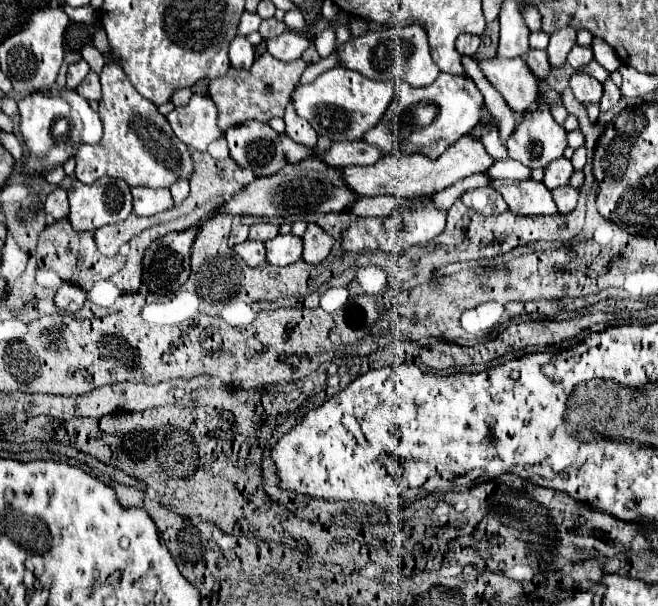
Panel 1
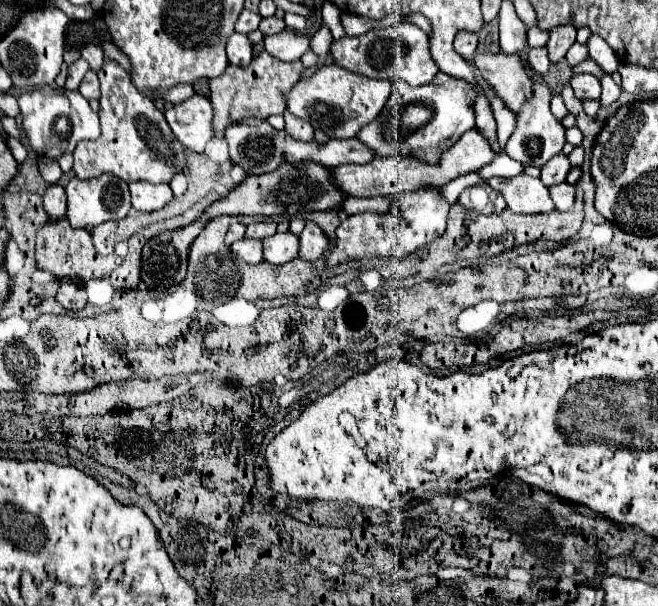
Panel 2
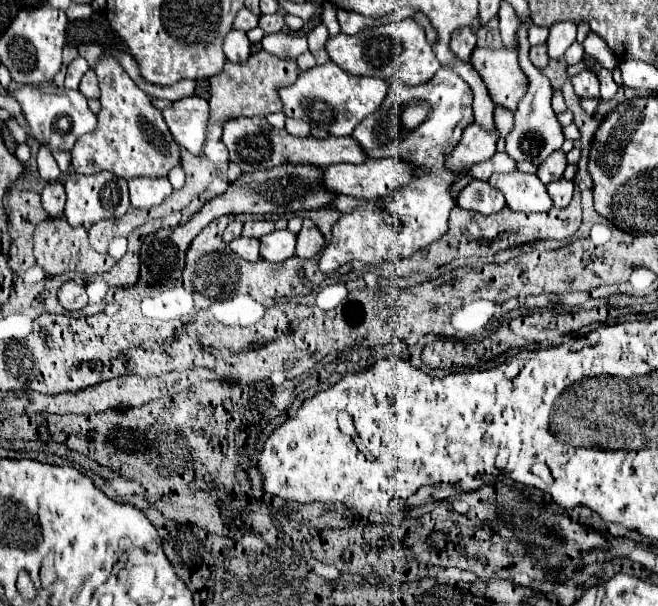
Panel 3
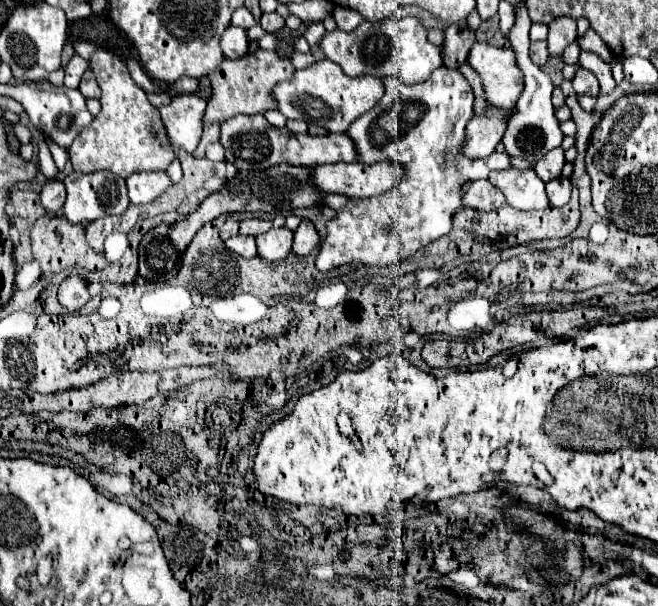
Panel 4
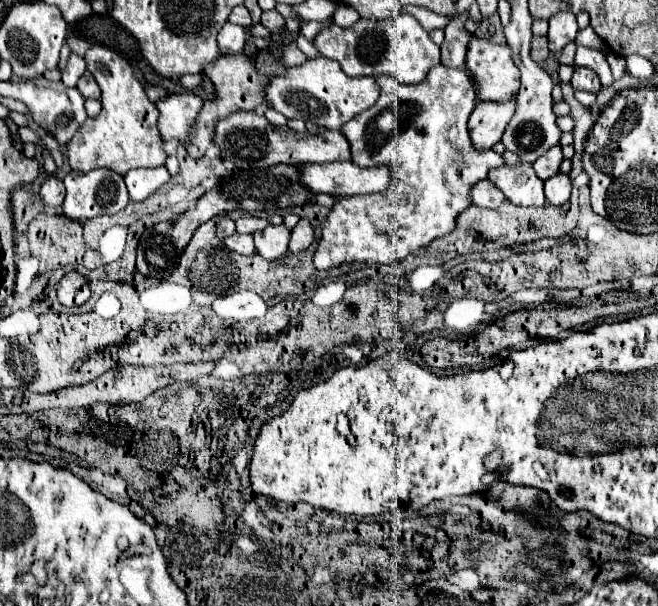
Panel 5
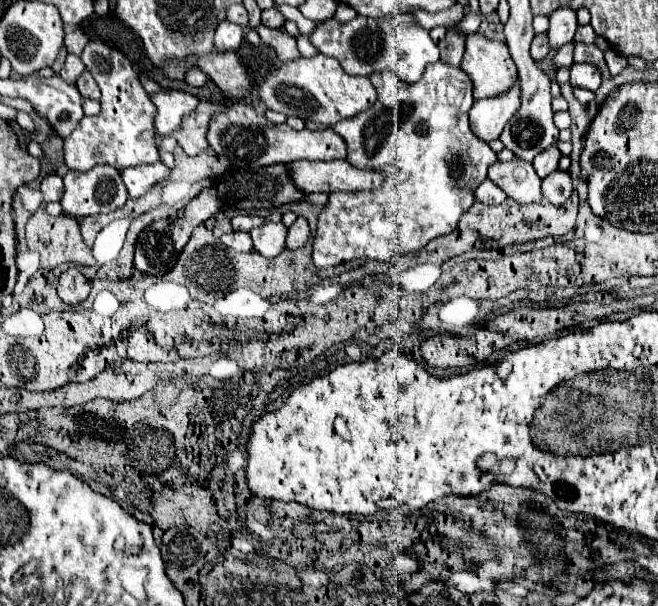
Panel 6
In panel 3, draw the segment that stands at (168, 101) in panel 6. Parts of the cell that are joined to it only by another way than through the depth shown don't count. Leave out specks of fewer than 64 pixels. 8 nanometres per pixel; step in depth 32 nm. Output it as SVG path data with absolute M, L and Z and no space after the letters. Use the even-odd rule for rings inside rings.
M190 96L174 102L162 114L174 140L192 154L200 154L208 138L210 104L200 96Z

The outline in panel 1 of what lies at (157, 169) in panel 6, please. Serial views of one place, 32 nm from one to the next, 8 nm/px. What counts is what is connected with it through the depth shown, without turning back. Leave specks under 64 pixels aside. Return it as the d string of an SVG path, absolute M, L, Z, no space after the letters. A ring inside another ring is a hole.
M132 188L136 216L154 216L172 208L172 196L166 188Z

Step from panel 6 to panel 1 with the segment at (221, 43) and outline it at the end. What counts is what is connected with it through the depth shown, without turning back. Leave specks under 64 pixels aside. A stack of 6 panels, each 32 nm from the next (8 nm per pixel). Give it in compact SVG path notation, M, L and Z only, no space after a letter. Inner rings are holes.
M236 36L232 40L228 54L230 54L230 62L234 68L248 70L254 64L254 48L244 36Z

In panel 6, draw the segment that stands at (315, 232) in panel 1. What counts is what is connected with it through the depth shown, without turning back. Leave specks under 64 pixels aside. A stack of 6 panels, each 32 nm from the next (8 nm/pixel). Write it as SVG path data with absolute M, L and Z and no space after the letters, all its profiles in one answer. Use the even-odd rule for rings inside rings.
M298 218L290 228L288 228L288 238L286 238L286 248L302 248L310 240L310 228L304 218Z

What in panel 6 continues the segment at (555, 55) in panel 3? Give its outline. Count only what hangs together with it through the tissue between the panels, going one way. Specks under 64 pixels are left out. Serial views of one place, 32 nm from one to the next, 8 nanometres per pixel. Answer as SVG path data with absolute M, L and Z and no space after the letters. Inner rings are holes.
M558 8L550 16L550 28L548 28L548 38L550 38L550 48L558 50L564 44L574 40L574 34L578 30L576 24L576 12L572 8Z

